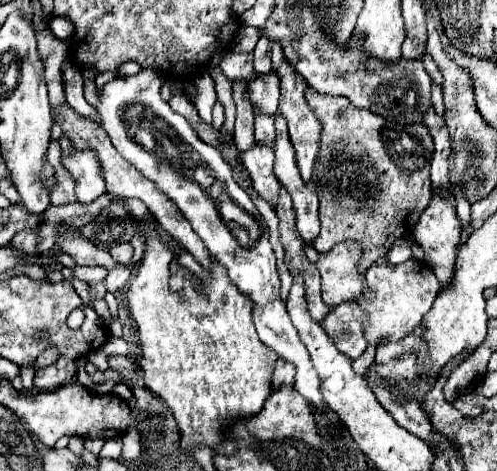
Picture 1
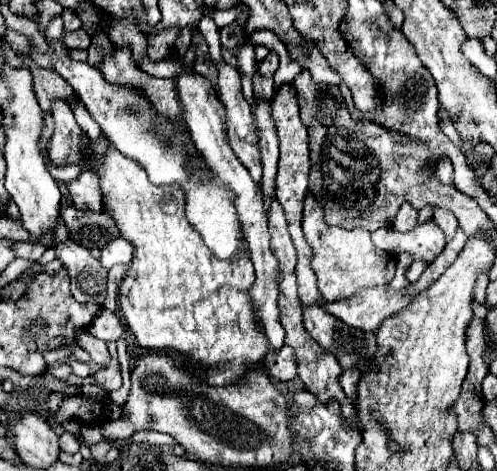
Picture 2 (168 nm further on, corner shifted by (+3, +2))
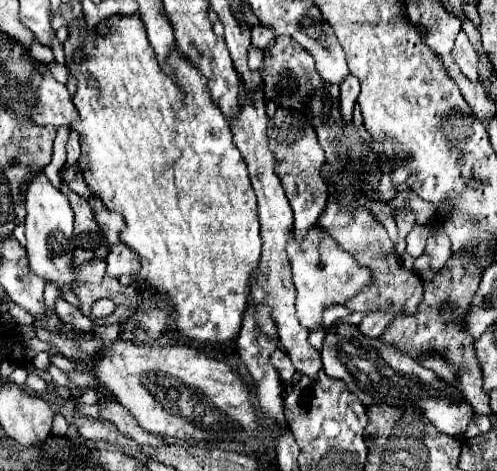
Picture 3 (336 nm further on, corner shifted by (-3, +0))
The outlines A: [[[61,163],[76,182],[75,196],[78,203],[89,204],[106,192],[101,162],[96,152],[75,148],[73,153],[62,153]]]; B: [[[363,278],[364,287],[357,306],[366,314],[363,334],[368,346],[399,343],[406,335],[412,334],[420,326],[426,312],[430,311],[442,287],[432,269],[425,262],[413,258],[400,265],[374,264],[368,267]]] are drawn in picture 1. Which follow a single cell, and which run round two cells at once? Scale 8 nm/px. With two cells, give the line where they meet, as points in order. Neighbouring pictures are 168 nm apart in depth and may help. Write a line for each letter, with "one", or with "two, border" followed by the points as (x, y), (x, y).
A: one
B: one

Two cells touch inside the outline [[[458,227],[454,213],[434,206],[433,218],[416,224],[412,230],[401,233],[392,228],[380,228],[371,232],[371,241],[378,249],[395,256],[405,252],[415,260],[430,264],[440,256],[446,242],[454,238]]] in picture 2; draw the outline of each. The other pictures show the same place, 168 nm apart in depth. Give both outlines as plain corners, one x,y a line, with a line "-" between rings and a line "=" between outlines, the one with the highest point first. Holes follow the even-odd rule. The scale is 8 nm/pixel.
434,206
433,219
439,225
439,229
445,233
446,241
454,238
456,228
459,227
459,221
456,219
454,213
443,207
=
433,218
404,233
392,228
377,229
371,232
371,241
378,249
390,254
409,253
415,260
428,264
440,256
447,242
445,233

